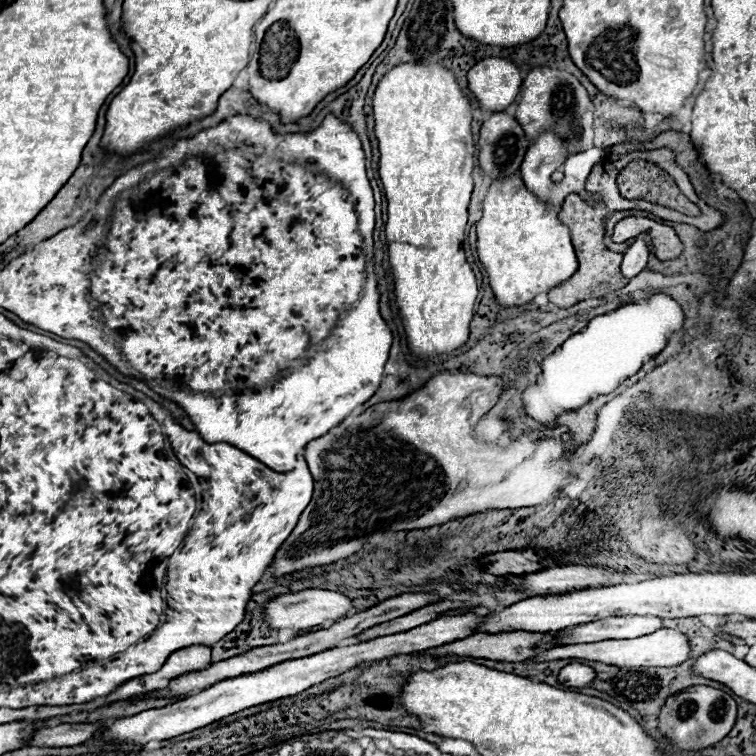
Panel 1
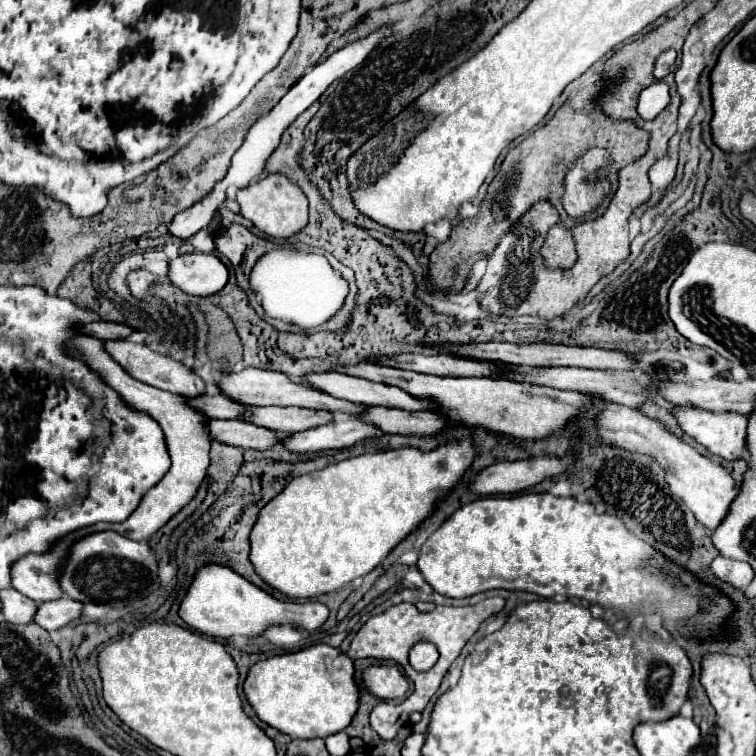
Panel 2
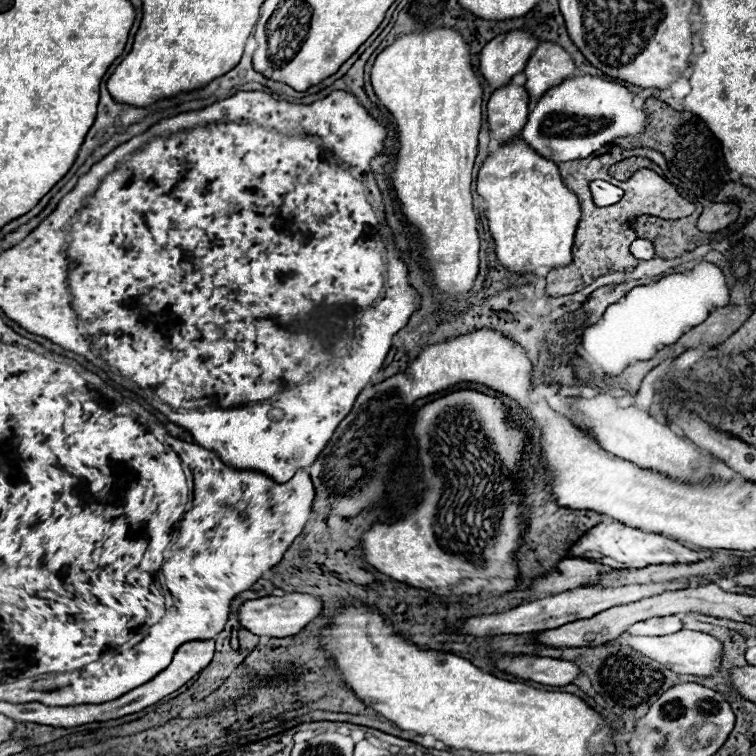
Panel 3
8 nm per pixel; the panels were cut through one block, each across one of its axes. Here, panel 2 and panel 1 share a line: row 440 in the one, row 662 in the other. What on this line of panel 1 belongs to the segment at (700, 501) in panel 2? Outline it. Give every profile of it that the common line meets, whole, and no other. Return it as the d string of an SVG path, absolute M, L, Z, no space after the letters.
M660 628L652 634L646 636L638 636L638 638L628 638L628 640L602 640L602 642L590 642L590 644L568 644L568 646L558 646L558 648L550 648L530 660L534 662L544 662L544 660L564 660L564 658L584 658L584 660L596 660L596 662L604 662L604 664L612 664L612 666L666 666L666 668L674 668L680 666L682 662L686 662L690 658L690 642L688 636L678 632L678 630L670 630L670 628Z

